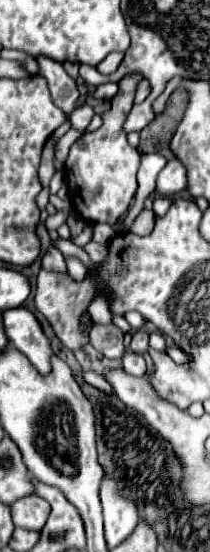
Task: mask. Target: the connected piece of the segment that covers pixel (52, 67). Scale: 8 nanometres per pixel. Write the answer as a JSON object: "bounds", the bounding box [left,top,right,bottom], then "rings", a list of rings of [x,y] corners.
{"bounds":[37,55,79,113],"rings":[[[37,55],[37,65],[39,65],[39,73],[41,77],[47,79],[47,85],[49,85],[49,91],[51,91],[51,97],[53,97],[53,103],[65,111],[65,113],[71,113],[75,109],[75,101],[79,97],[79,91],[77,91],[77,85],[75,85],[75,79],[71,79],[63,65],[59,61],[53,61],[53,59],[47,59],[45,55]]]}

